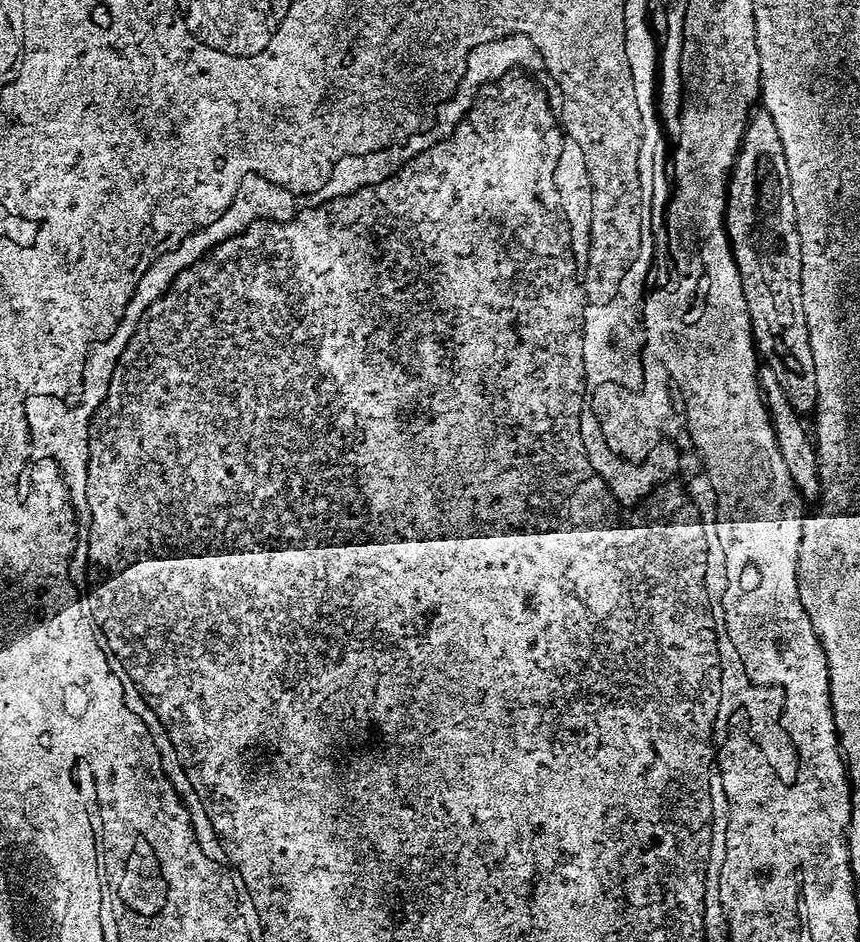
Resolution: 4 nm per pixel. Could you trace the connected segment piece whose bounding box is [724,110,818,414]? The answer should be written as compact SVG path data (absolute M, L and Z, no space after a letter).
M766 110L753 111L744 127L744 139L734 157L728 182L724 226L742 278L752 343L759 359L774 374L782 394L786 394L786 402L796 412L815 413L818 386L810 350L813 338L806 326L806 310L802 310L802 242L796 228L794 194L790 194L786 150L782 150L778 126L774 126L774 118Z

